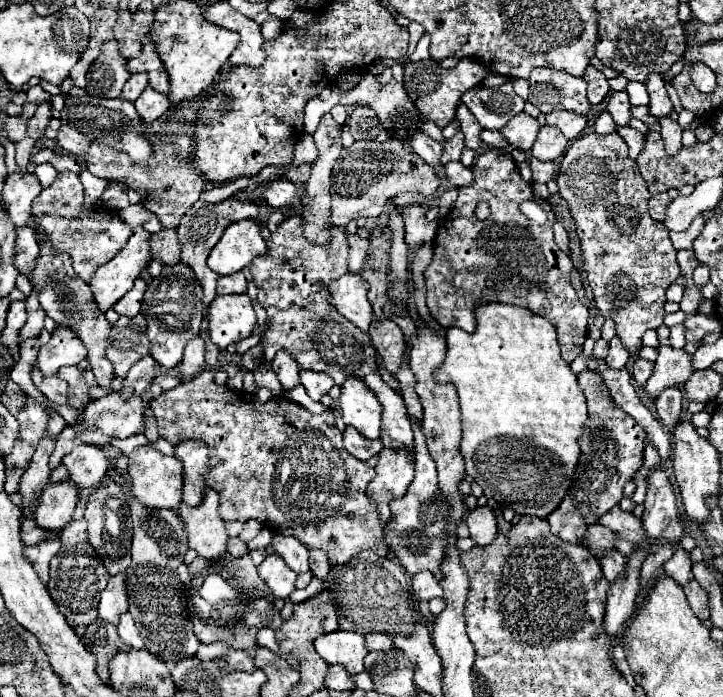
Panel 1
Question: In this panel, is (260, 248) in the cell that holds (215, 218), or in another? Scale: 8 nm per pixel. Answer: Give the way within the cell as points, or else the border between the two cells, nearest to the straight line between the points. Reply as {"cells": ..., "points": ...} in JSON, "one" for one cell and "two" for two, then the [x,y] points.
{"cells":"two","points":[[220,277],[207,264],[211,250],[219,242],[225,228],[229,224],[245,218],[255,219]]}

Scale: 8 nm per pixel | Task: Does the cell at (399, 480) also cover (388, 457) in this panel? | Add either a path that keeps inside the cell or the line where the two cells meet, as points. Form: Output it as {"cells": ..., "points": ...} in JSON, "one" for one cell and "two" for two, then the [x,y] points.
{"cells":"one","points":[[398,467]]}

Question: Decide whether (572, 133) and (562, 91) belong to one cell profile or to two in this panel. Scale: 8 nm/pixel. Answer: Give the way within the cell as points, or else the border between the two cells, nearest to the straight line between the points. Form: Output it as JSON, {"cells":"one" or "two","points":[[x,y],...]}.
{"cells":"two","points":[[547,115],[551,112],[554,112],[555,110],[568,110],[570,113],[579,114],[579,116],[585,117]]}

